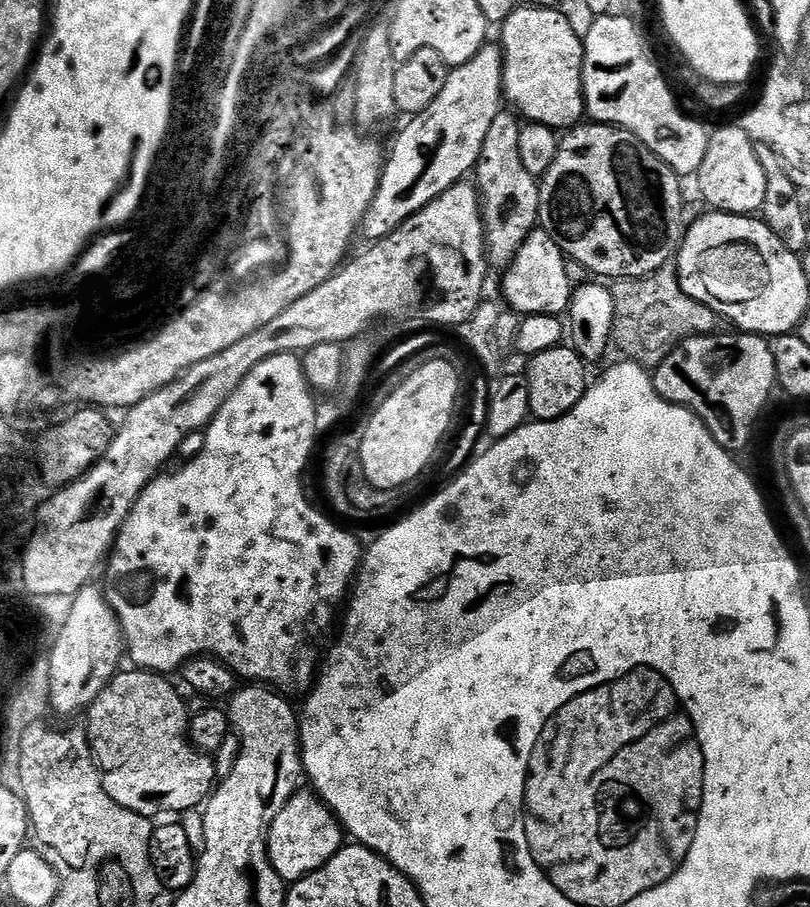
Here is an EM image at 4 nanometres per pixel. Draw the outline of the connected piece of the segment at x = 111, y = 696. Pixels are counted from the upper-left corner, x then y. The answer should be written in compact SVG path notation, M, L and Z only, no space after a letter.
M117 671L86 709L86 735L92 759L100 769L100 781L106 794L110 794L110 798L114 798L118 806L149 818L156 818L159 812L183 814L199 809L212 795L218 783L216 761L190 743L190 711L184 705L183 698L172 689L172 684L168 681L171 679L162 678L159 672L124 671Z

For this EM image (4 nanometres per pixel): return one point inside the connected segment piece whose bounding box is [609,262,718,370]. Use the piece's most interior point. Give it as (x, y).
(653, 315)

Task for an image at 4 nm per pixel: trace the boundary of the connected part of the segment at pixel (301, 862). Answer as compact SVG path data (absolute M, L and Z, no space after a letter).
M301 790L291 796L286 802L286 806L282 806L282 810L278 810L278 818L274 818L274 822L270 826L268 831L268 861L285 882L295 882L304 876L309 876L311 872L316 872L326 862L330 862L330 858L334 858L334 854L338 854L340 849L345 847L345 844L346 833L341 828L334 813L324 805L323 800L315 792Z

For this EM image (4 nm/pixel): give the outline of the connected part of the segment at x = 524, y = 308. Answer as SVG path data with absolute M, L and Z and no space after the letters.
M537 230L529 234L522 250L514 258L514 262L508 265L504 276L504 300L509 309L517 314L524 316L533 316L534 314L550 314L551 316L560 316L567 313L568 304L572 301L574 285L566 276L566 257L564 251L546 234L543 230Z

